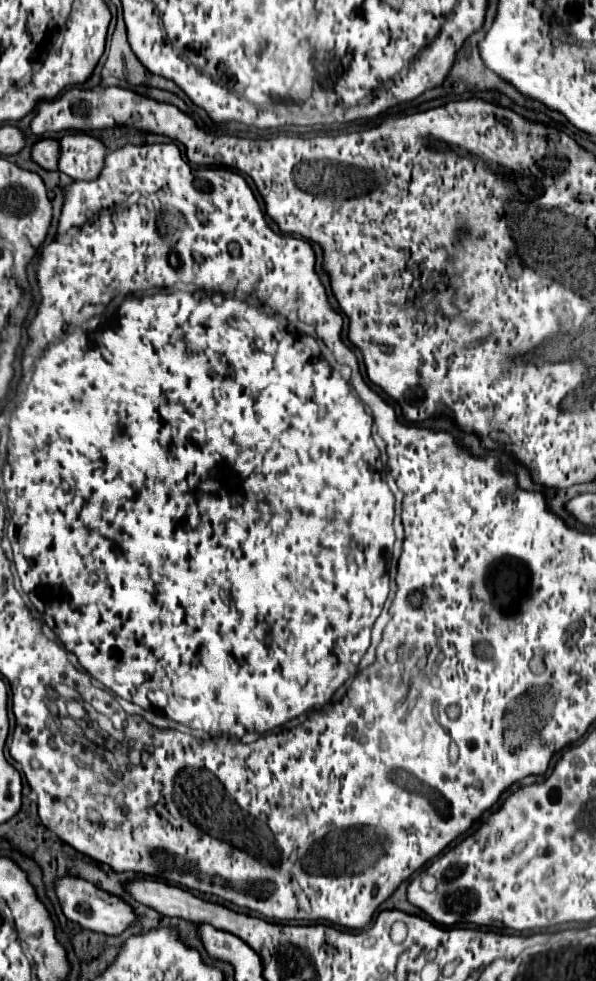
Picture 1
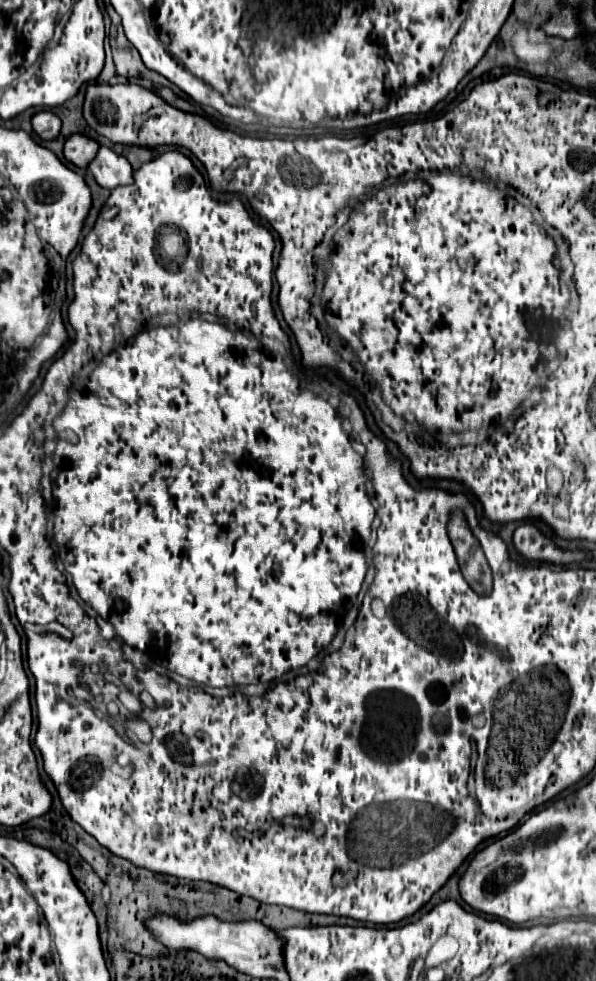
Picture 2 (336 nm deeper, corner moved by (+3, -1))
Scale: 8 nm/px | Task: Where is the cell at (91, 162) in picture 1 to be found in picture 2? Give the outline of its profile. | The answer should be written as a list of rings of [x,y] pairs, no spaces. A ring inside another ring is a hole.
[[[100,147],[96,159],[90,163],[88,169],[96,177],[98,185],[106,189],[116,189],[122,185],[130,185],[134,181],[130,163],[122,155],[110,151],[108,147]]]

